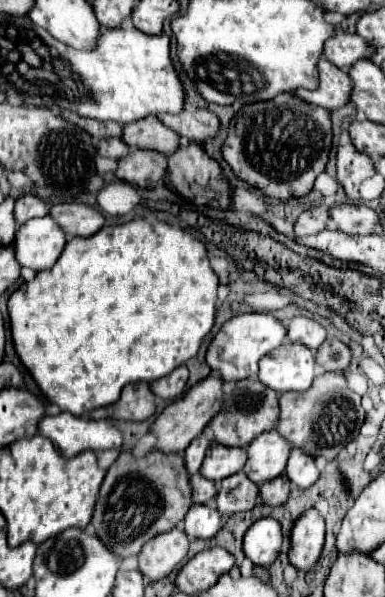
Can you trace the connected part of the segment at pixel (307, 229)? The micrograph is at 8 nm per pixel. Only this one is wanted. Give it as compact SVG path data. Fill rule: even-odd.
M313 207L305 211L297 223L295 223L295 233L297 235L317 235L319 231L327 229L327 219L329 219L329 209L327 207Z

